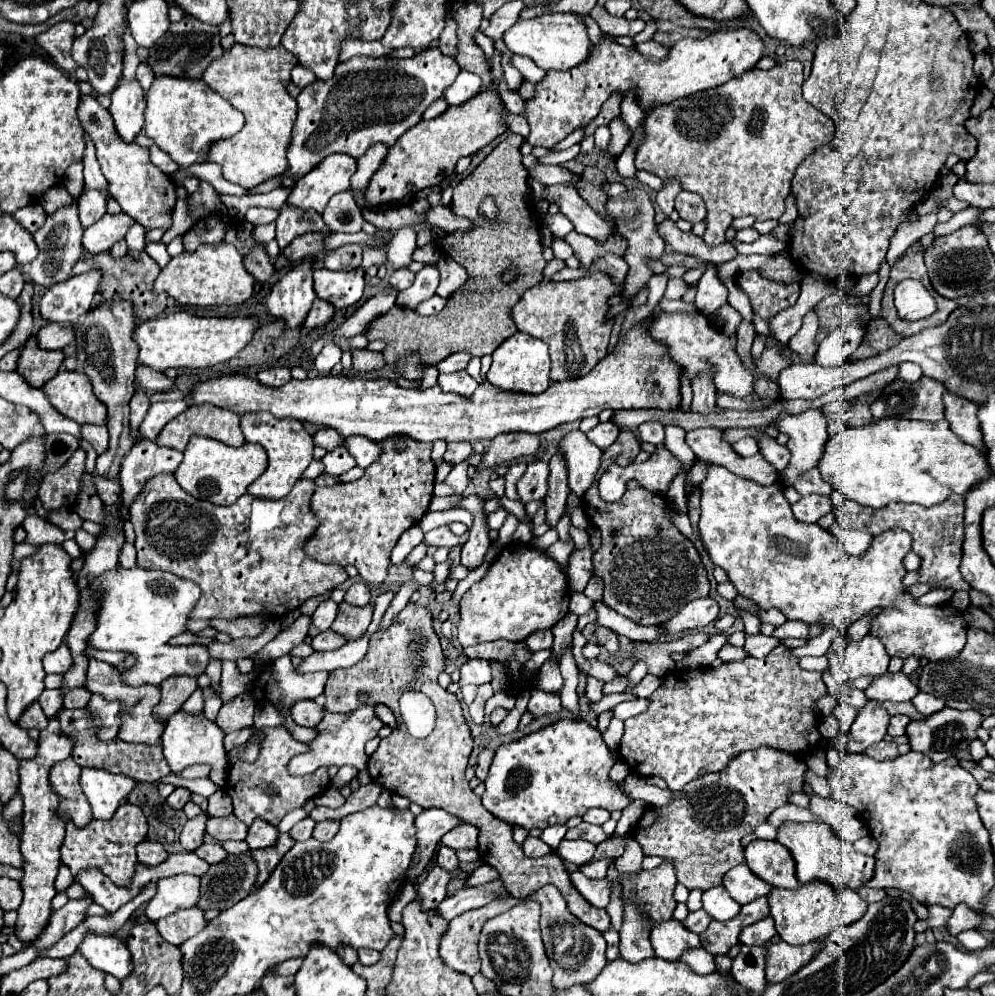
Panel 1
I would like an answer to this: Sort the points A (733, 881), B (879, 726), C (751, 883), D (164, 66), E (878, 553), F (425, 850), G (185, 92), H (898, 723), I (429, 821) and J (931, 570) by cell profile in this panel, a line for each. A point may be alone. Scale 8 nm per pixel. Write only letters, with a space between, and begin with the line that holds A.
A C
B
D
E
F I
G
H
J

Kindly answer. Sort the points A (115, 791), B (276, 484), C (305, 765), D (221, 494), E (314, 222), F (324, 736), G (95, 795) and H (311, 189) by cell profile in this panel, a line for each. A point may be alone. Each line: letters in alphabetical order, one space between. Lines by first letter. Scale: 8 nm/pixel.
A G
B
C F
D
E
H

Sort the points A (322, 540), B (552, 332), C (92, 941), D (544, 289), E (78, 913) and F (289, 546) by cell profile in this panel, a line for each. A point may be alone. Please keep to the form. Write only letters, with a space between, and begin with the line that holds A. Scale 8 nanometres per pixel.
A
B D
C
E
F

